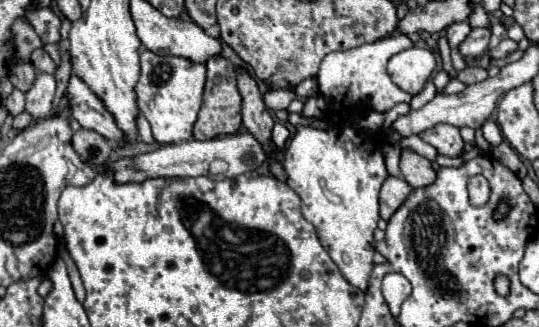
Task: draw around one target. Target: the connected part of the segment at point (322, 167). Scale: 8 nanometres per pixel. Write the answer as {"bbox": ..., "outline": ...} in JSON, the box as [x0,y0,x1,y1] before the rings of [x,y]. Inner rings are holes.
{"bbox":[283,34,413,292],"outline":[[[395,34],[373,44],[363,44],[345,52],[331,52],[323,58],[317,84],[319,94],[327,100],[331,116],[329,128],[297,126],[285,150],[283,168],[287,172],[287,186],[301,198],[303,216],[315,226],[317,236],[341,274],[355,288],[367,292],[373,270],[373,232],[379,220],[379,188],[387,180],[385,156],[381,140],[353,122],[349,108],[371,108],[387,112],[399,102],[409,102],[409,94],[399,90],[389,78],[387,63],[400,51],[413,47],[405,34]]]}

